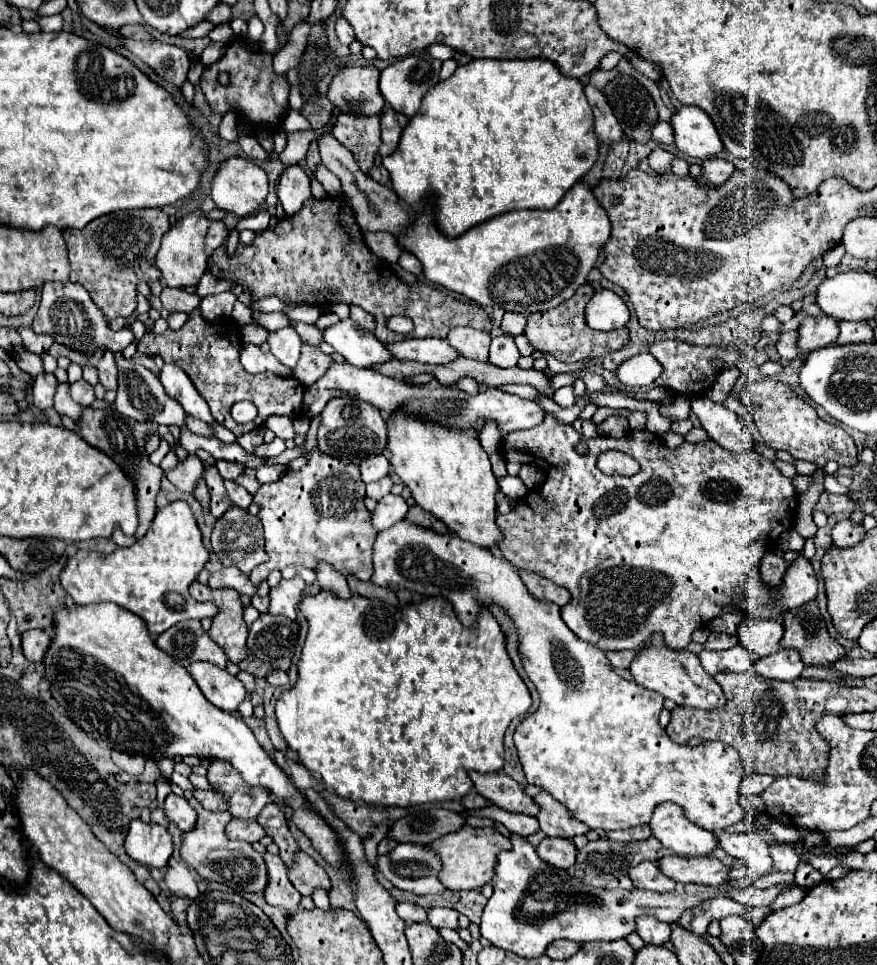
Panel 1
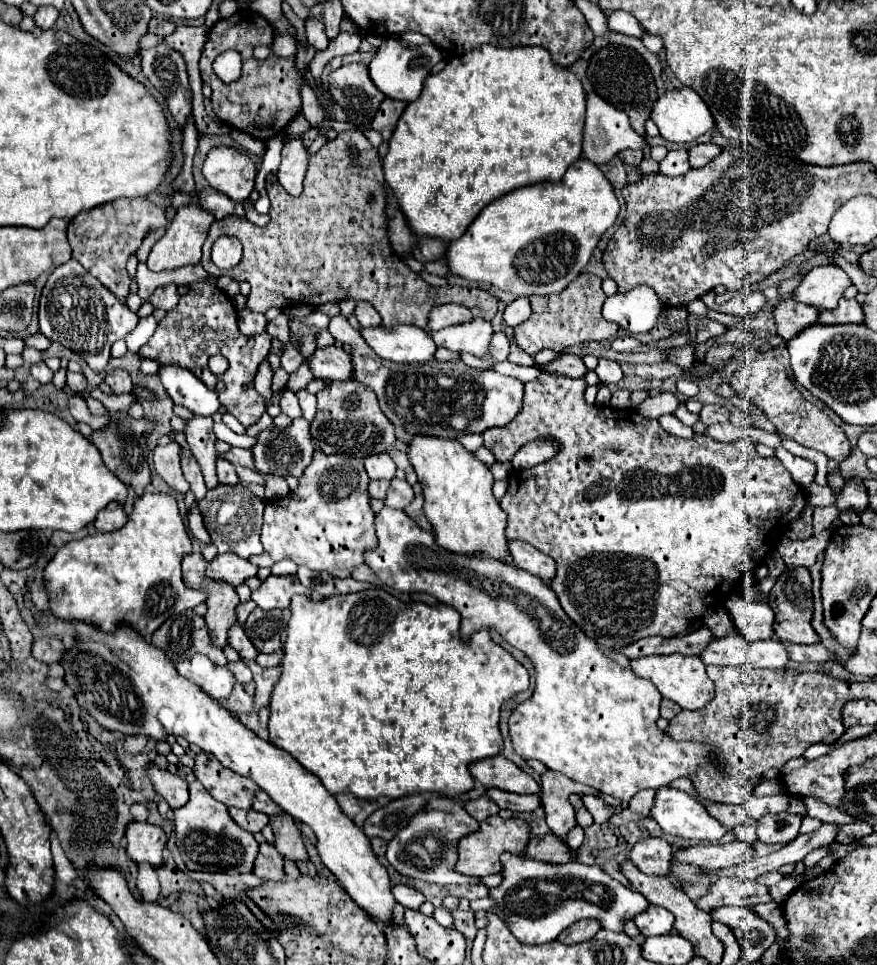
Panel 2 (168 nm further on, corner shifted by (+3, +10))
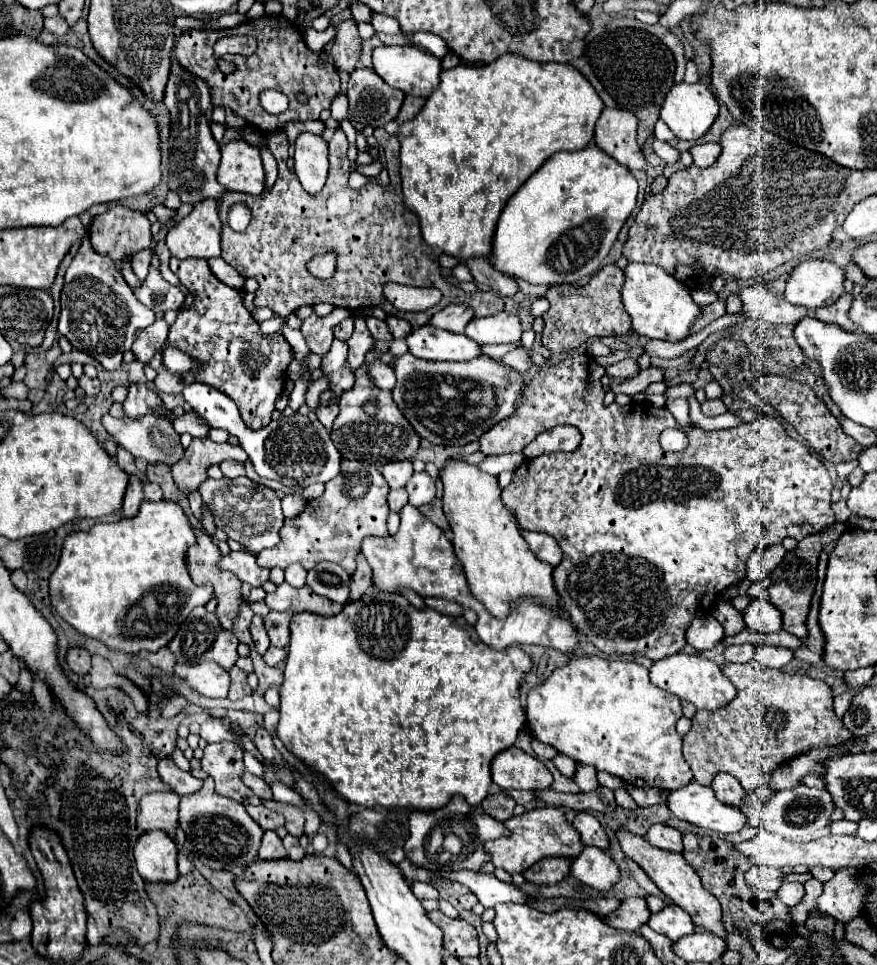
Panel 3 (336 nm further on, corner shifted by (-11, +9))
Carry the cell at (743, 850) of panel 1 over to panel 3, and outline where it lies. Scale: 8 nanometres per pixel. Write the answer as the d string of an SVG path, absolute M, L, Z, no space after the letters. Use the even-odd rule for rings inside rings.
M717 774L713 778L713 784L711 784L715 796L727 804L727 806L735 806L735 808L741 808L743 806L743 798L747 796L747 792L743 790L743 786L739 786L739 782L731 776L731 774Z

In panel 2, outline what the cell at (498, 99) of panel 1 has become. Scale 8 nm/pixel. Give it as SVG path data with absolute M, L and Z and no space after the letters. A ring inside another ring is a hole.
M481 45L473 53L467 53L463 57L457 57L445 65L443 71L429 75L425 79L423 91L419 99L407 105L405 113L399 117L399 123L393 131L393 137L389 139L389 151L383 157L383 171L385 171L385 181L389 183L393 195L399 201L399 207L413 229L415 235L419 237L437 237L443 241L455 241L459 239L467 227L473 223L473 219L481 213L485 205L495 201L497 197L529 185L529 183L541 183L541 181L559 181L567 167L581 157L581 145L583 145L583 123L585 123L585 91L581 81L577 81L577 75L571 73L565 67L559 67L553 63L549 51L543 47L511 47L511 49L501 49L493 45Z

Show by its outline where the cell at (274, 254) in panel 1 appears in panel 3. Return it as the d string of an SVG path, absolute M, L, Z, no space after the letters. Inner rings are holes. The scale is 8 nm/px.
M337 128L331 142L329 142L329 178L327 178L327 184L323 186L323 190L319 194L310 195L302 188L296 174L287 167L287 134L283 130L277 130L275 134L267 134L267 146L269 146L271 154L275 156L275 160L279 164L279 176L277 176L275 186L269 192L265 190L259 198L251 198L249 194L227 192L221 200L221 204L219 204L219 216L221 216L221 222L223 222L221 258L225 262L229 262L229 266L233 266L241 276L257 278L259 290L255 292L255 306L257 308L271 308L273 312L277 312L283 318L287 318L289 314L293 314L301 306L315 306L319 302L327 302L327 304L349 308L349 310L379 306L387 314L393 314L393 316L399 316L399 318L411 322L413 328L425 326L431 320L431 316L437 310L441 310L441 306L433 306L425 312L397 310L383 294L383 286L389 284L389 282L395 282L395 284L415 286L415 288L439 288L443 292L445 304L451 304L451 302L469 304L475 310L475 316L493 316L493 314L503 312L505 302L499 294L495 294L491 290L477 290L475 294L467 294L463 290L457 290L453 284L447 284L441 278L437 256L433 254L435 250L421 238L419 218L403 202L401 178L399 178L399 140L397 140L397 136L387 134L383 128L375 130L375 140L385 152L385 164L387 164L389 182L391 182L389 188L381 188L381 186L375 186L375 184L367 184L361 190L349 188L349 184L347 184L349 172L351 172L351 162L347 158L349 142L347 142L345 132L341 128ZM235 202L241 202L251 210L251 222L249 222L249 228L245 232L233 232L227 224L229 208ZM327 252L335 252L335 256L337 256L335 274L327 280L319 280L313 274L309 274L307 262L313 260L315 256L323 256Z

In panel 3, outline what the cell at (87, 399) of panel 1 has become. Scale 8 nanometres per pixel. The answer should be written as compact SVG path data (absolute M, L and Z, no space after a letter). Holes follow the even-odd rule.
M81 376L79 378L79 386L83 388L83 392L87 396L95 396L99 392L99 380L97 378L89 378L89 376Z

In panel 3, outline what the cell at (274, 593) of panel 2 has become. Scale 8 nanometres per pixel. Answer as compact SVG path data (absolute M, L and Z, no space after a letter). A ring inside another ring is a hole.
M287 582L277 586L275 592L267 594L265 596L265 604L271 610L277 610L277 612L291 610L295 614L297 612L315 612L315 614L323 614L323 616L331 616L333 614L329 598L323 598L319 594L311 594L309 586L293 588Z

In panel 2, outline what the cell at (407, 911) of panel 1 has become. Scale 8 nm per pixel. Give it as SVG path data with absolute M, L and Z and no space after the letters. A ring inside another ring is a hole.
M395 885L393 895L395 895L397 903L401 903L403 907L409 907L409 909L419 909L425 903L423 893L409 885Z

